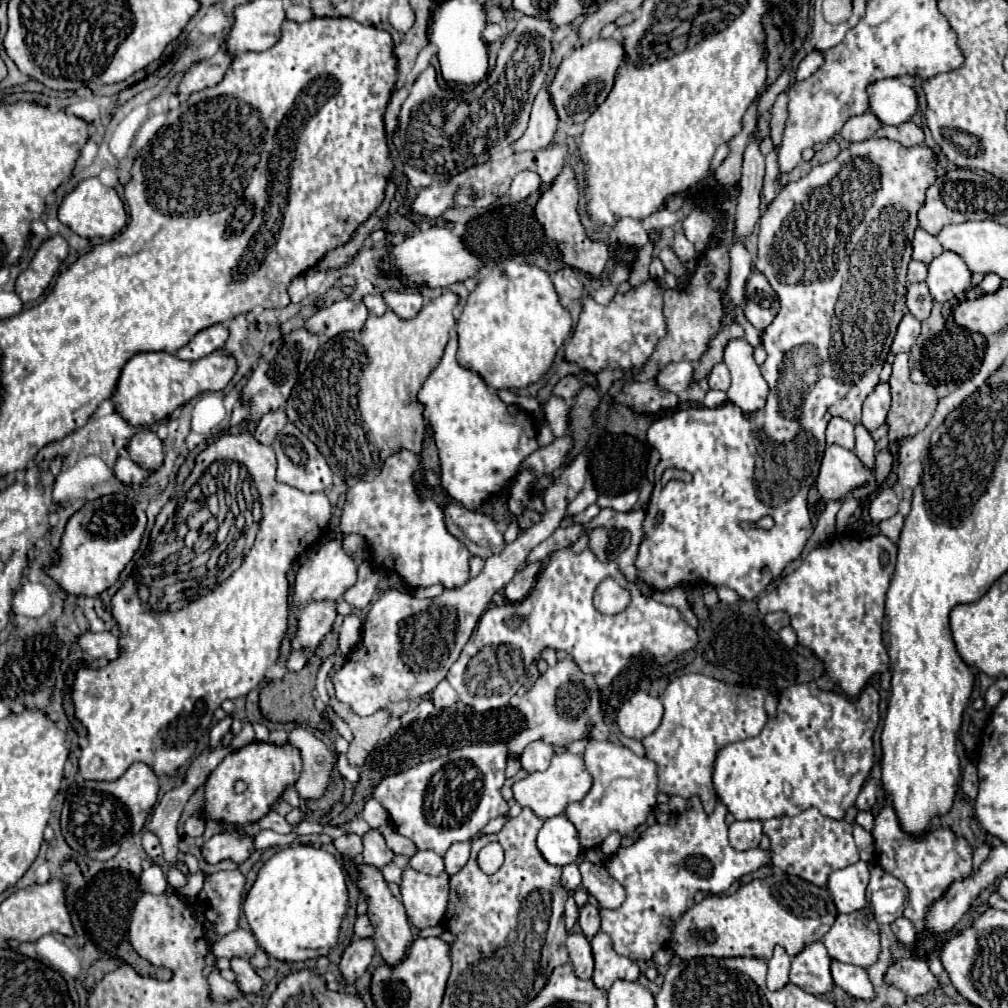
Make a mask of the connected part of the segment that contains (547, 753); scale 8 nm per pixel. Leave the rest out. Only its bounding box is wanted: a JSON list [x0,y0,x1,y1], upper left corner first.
[520,740,554,772]

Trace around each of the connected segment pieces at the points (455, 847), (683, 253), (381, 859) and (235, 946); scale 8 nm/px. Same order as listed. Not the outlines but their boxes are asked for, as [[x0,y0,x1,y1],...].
[[444,842,470,876],[672,234,696,262],[362,828,394,868],[214,930,258,958]]

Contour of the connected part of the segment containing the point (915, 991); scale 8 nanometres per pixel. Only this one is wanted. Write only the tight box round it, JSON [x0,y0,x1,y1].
[884,958,936,998]

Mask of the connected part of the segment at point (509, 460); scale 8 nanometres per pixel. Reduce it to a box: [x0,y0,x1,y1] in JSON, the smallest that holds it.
[418,332,538,510]

